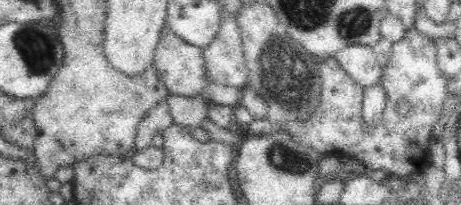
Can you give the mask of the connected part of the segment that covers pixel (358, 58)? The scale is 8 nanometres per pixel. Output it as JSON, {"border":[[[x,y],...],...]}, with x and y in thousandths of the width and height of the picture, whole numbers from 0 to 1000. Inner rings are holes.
{"border":[[[787,220],[748,229],[722,273],[781,444],[822,410],[831,337],[820,322],[809,234]]]}

